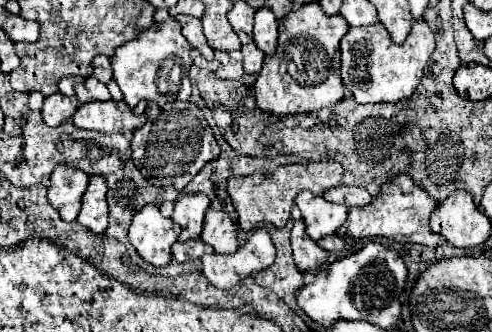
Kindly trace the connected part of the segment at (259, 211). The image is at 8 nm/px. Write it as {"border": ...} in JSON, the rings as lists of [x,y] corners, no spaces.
{"border":[[[305,163],[305,165],[283,165],[277,167],[271,175],[245,175],[245,177],[231,177],[227,183],[227,191],[231,195],[233,207],[239,215],[239,229],[251,231],[259,223],[271,223],[275,227],[285,227],[291,207],[299,191],[309,189],[315,195],[323,195],[327,189],[341,185],[341,165],[339,163]]]}

